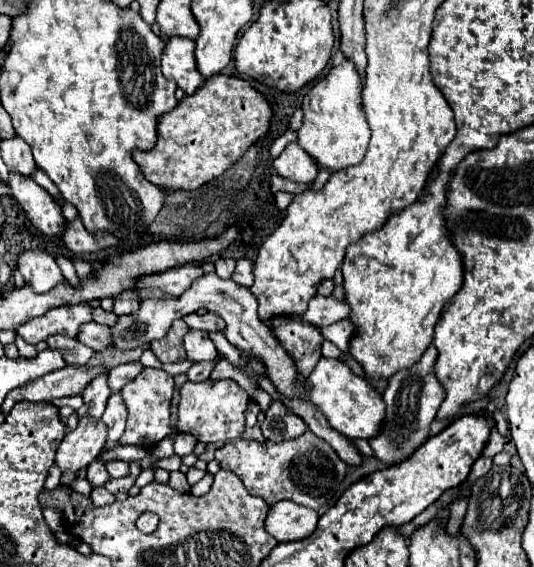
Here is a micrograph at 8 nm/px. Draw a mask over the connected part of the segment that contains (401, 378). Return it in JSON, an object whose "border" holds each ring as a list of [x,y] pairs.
{"border":[[[434,344],[428,346],[422,360],[416,362],[416,366],[400,370],[388,380],[388,388],[384,390],[382,398],[386,404],[386,416],[380,426],[378,436],[370,440],[370,446],[374,450],[374,458],[382,462],[384,466],[394,466],[410,458],[428,438],[430,438],[430,424],[436,418],[436,412],[444,400],[444,388],[440,382],[436,382],[434,376],[434,362],[436,362],[436,348]]]}

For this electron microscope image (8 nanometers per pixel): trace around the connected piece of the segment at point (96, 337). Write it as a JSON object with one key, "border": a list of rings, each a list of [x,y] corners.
{"border":[[[88,322],[78,332],[78,340],[82,344],[90,346],[92,350],[100,352],[100,350],[108,350],[112,346],[112,332],[110,332],[110,326],[96,324],[96,322]]]}

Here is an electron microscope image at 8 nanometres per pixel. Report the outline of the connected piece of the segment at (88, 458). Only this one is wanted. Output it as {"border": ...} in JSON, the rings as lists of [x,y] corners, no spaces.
{"border":[[[82,416],[78,428],[68,432],[56,450],[56,466],[66,472],[80,474],[94,458],[100,456],[106,442],[106,424],[102,420],[90,422]]]}

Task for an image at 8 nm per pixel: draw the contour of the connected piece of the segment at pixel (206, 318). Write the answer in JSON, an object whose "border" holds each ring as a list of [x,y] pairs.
{"border":[[[190,314],[184,318],[188,322],[190,328],[196,328],[196,330],[204,330],[204,332],[210,332],[210,330],[218,330],[218,332],[224,332],[226,330],[226,322],[218,316],[218,314]]]}

